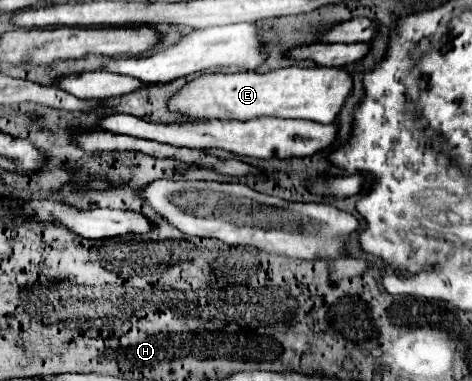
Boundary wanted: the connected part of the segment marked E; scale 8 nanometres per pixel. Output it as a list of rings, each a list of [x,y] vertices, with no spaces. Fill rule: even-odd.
[[[284,67],[266,75],[244,71],[234,75],[208,73],[186,83],[176,97],[170,99],[170,111],[186,113],[198,119],[240,119],[254,117],[284,117],[284,119],[312,119],[320,123],[334,123],[344,101],[352,93],[352,75],[340,67]]]

